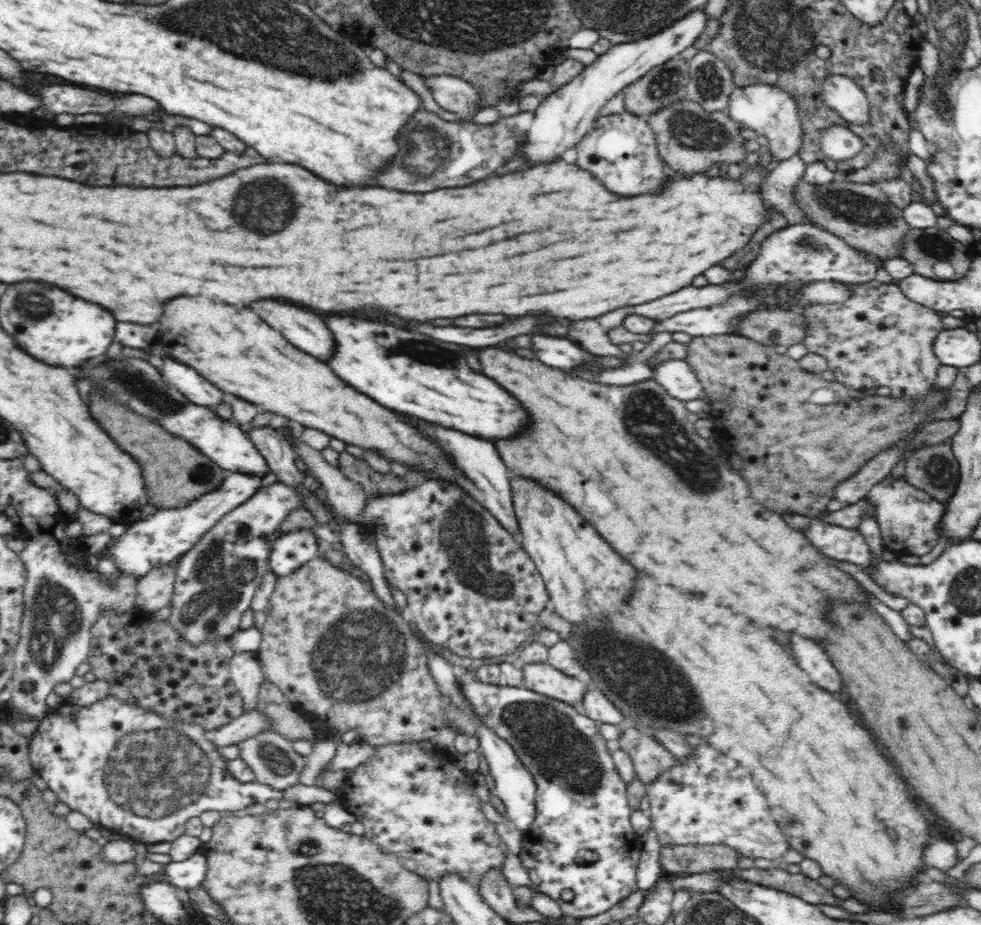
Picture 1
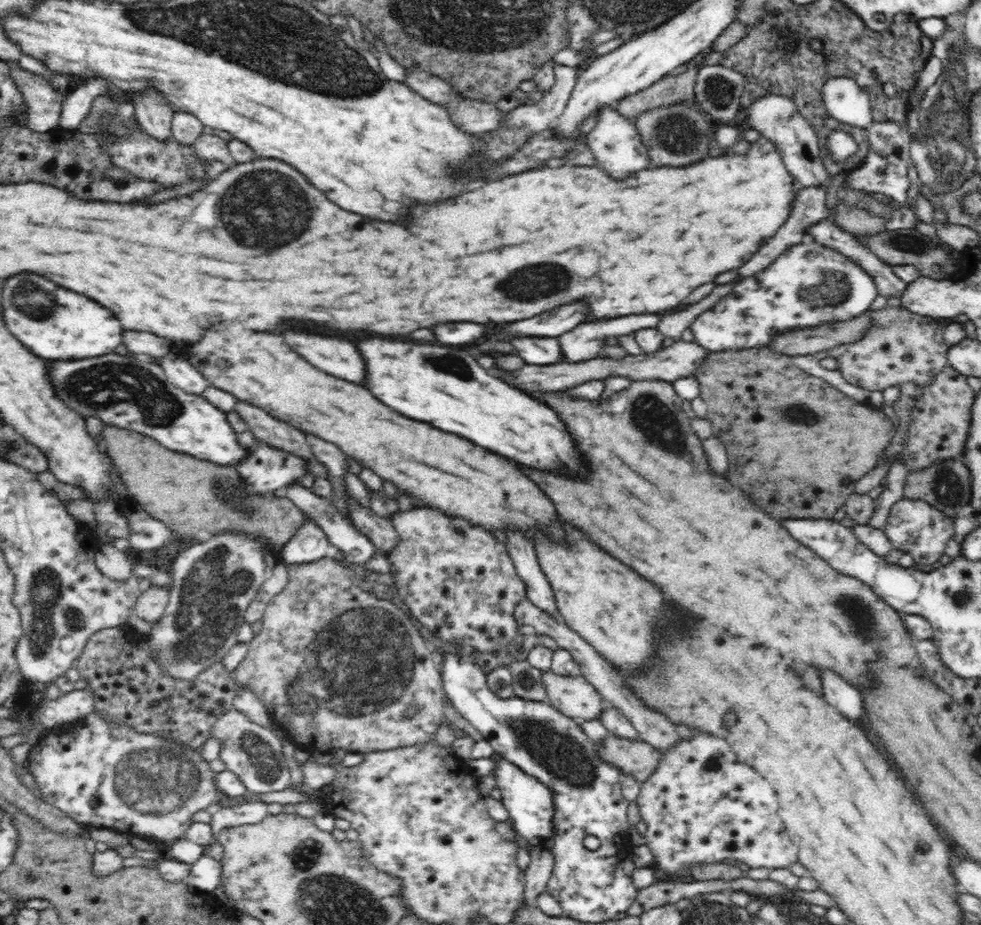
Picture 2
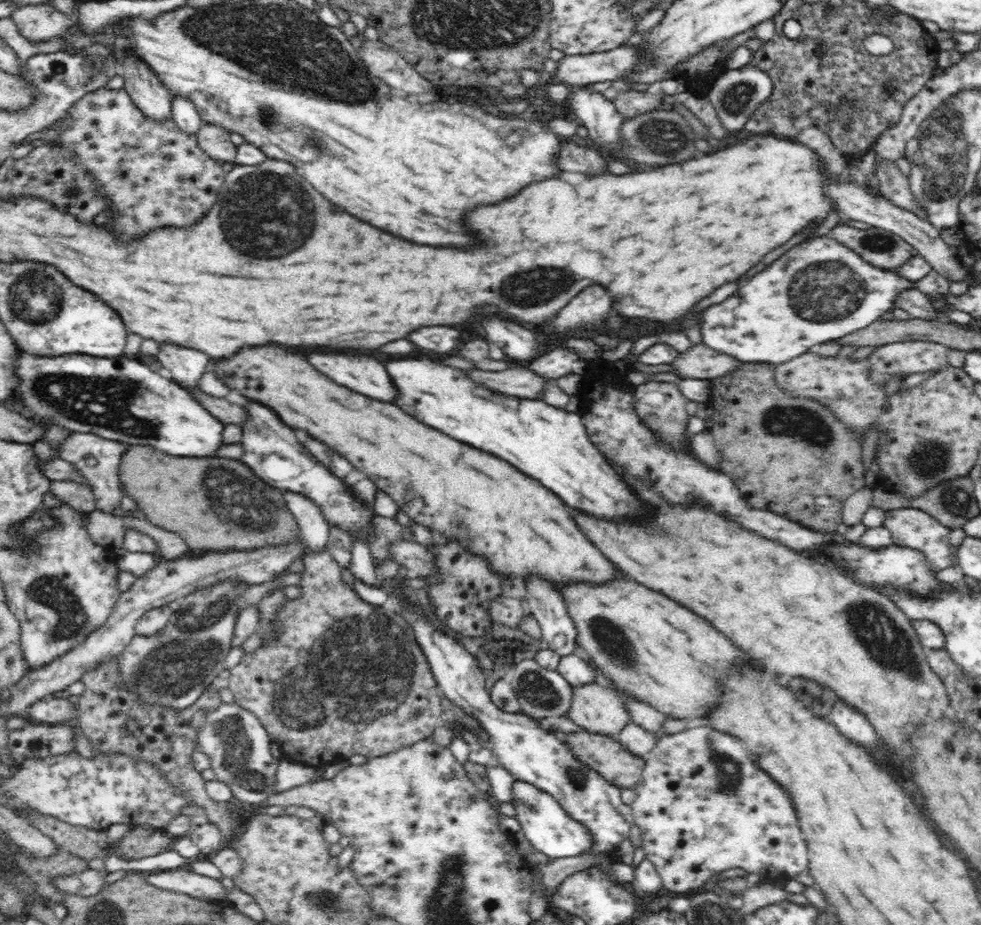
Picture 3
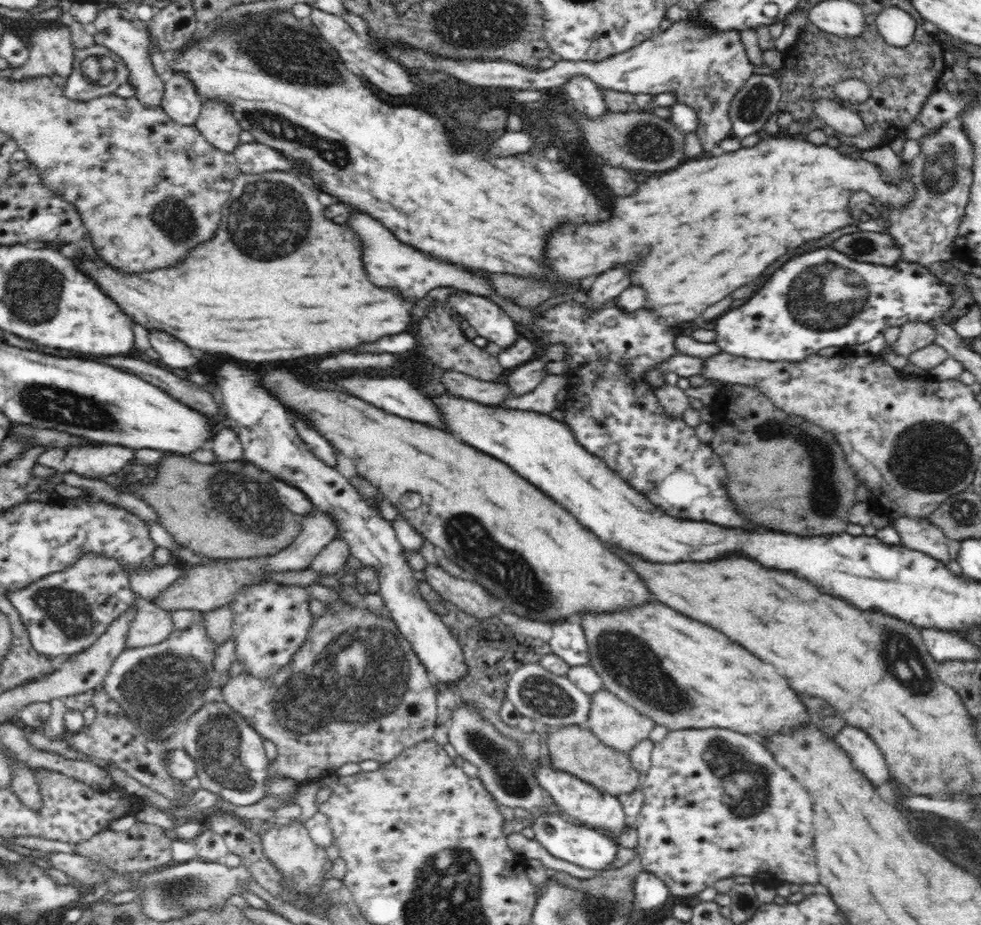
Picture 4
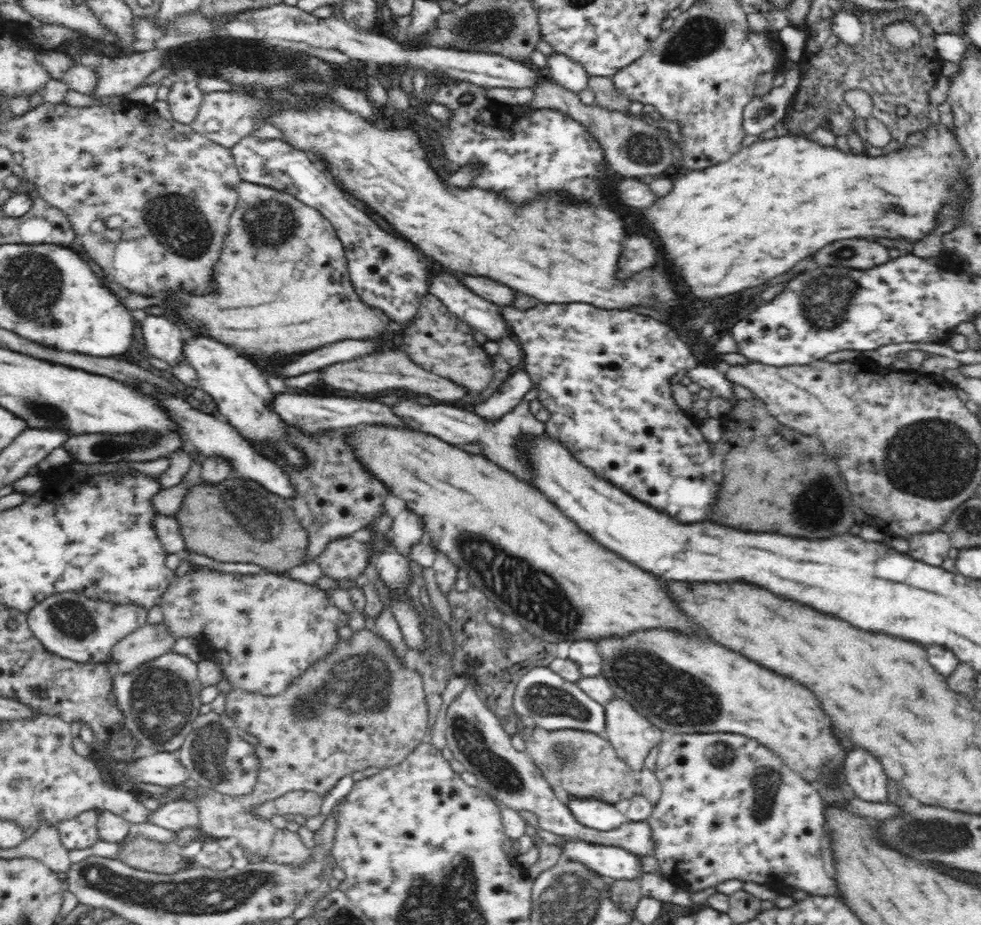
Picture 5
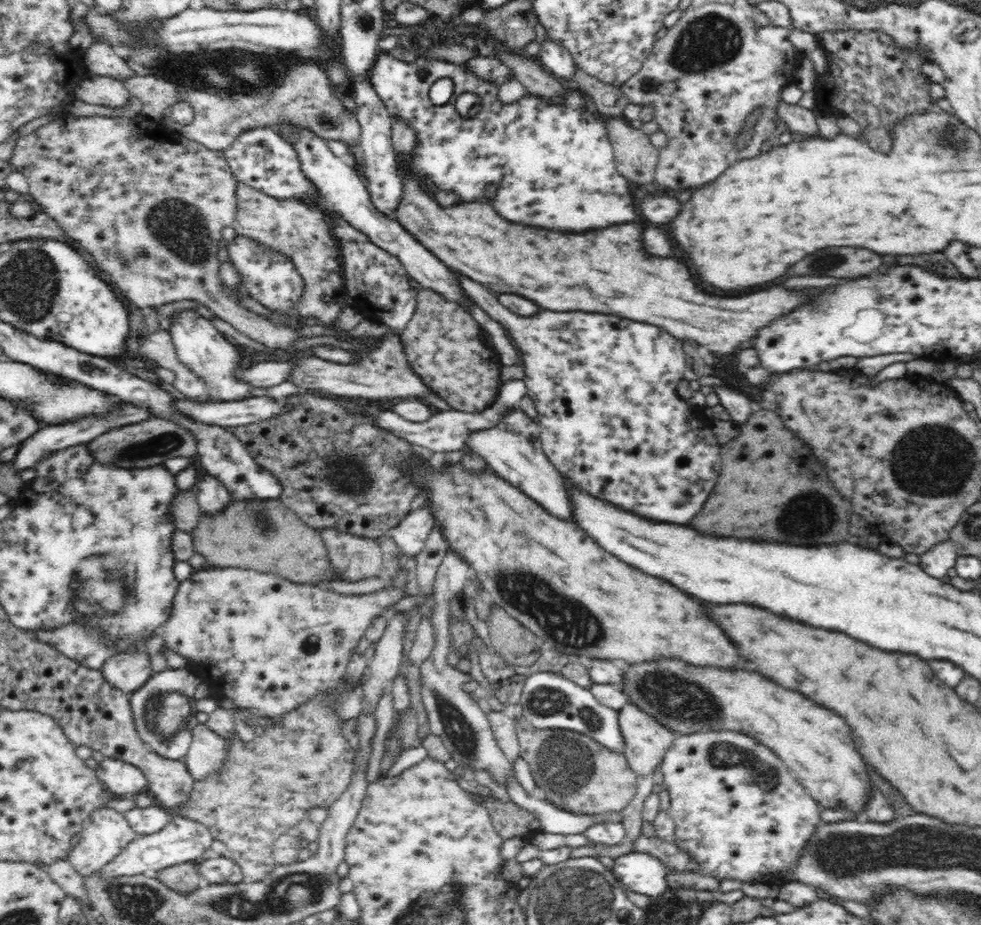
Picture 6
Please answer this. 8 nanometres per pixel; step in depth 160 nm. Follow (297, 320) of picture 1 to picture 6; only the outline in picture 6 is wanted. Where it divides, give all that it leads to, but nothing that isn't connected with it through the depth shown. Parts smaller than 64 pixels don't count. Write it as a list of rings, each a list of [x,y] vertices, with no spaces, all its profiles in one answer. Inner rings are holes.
[[[516,406],[508,416],[503,416],[496,426],[472,432],[466,440],[466,446],[478,453],[478,456],[486,461],[489,468],[500,478],[518,487],[548,514],[568,522],[575,522],[566,483],[543,451],[539,437],[540,429],[539,423],[534,423],[519,406]]]

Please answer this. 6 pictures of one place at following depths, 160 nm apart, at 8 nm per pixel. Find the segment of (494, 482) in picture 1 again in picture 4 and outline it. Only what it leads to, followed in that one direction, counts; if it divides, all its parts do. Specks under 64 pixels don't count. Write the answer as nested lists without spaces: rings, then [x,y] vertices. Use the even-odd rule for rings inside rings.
[[[574,614],[566,622],[551,625],[553,636],[548,642],[551,652],[570,666],[590,664],[588,643],[580,620],[581,618]]]

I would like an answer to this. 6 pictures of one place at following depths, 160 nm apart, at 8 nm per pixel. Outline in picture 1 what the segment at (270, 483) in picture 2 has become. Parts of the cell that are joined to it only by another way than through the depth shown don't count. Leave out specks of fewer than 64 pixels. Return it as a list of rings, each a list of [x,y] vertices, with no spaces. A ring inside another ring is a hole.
[[[234,473],[226,477],[220,488],[202,494],[194,502],[188,502],[182,507],[158,509],[158,512],[148,520],[128,523],[126,532],[120,538],[113,538],[100,556],[116,563],[120,574],[136,576],[137,579],[146,576],[150,570],[163,565],[174,564],[212,528],[225,514],[240,504],[250,500],[260,488],[263,478],[252,473]]]

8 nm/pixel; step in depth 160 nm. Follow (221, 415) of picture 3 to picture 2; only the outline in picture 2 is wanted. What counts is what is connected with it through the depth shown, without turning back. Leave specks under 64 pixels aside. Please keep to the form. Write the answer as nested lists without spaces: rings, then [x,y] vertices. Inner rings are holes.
[[[244,401],[236,402],[233,410],[241,416],[241,419],[246,423],[247,430],[252,431],[255,438],[264,440],[271,447],[282,449],[296,455],[296,457],[306,459],[308,472],[314,477],[329,478],[326,467],[317,461],[310,450],[306,433],[287,422],[272,418],[262,408],[250,406]]]

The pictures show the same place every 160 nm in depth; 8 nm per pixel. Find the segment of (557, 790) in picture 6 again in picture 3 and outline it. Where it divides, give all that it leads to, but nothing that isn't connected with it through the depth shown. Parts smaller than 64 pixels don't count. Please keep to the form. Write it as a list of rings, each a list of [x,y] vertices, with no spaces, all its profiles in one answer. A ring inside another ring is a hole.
[[[586,730],[568,733],[561,738],[571,748],[572,754],[582,761],[582,764],[601,774],[602,778],[605,778],[610,784],[620,788],[633,788],[634,785],[641,781],[645,758],[634,756],[616,738],[604,734],[590,733]]]

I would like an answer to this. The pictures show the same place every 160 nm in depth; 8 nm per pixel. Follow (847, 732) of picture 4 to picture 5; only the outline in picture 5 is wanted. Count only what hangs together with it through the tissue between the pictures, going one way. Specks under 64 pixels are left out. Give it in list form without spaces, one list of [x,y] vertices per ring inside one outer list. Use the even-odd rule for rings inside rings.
[[[854,748],[846,754],[846,780],[852,786],[854,794],[868,802],[884,802],[888,776],[882,770],[882,764],[866,754],[866,750]]]

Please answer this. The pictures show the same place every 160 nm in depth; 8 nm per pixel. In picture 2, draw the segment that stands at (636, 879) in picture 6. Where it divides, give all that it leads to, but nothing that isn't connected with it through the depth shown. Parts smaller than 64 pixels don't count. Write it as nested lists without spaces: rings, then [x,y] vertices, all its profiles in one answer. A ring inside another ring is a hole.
[[[493,754],[492,759],[496,761],[494,766],[494,776],[496,786],[501,790],[501,802],[509,812],[509,818],[513,820],[513,827],[516,832],[520,833],[533,847],[543,847],[549,845],[554,836],[554,801],[552,801],[552,791],[542,784],[537,778],[526,774],[515,764],[508,762],[499,754]]]

